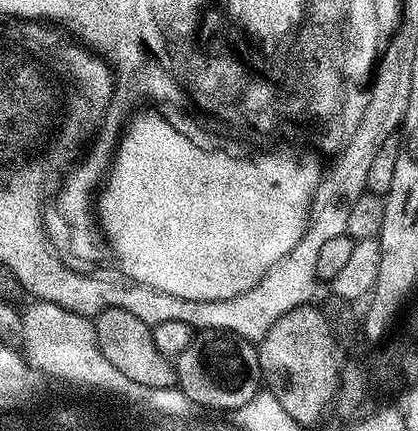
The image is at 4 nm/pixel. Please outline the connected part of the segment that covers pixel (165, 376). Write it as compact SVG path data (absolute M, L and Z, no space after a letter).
M120 308L101 310L94 316L93 321L101 352L105 354L106 358L109 358L114 368L121 370L130 380L141 382L142 385L176 387L176 365L163 356L161 350L157 350L151 333L152 325L141 322L141 318L136 318L133 314L129 314L129 310L121 310Z

